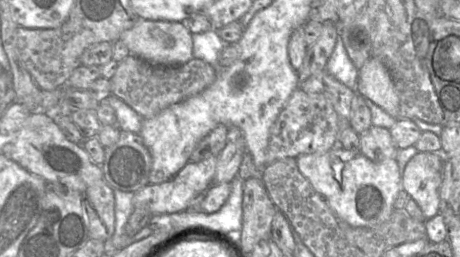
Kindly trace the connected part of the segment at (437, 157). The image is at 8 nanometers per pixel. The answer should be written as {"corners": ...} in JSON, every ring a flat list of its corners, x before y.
{"corners":[[418,152,406,164,402,187,419,205,426,219,439,213,442,183,442,152]]}

